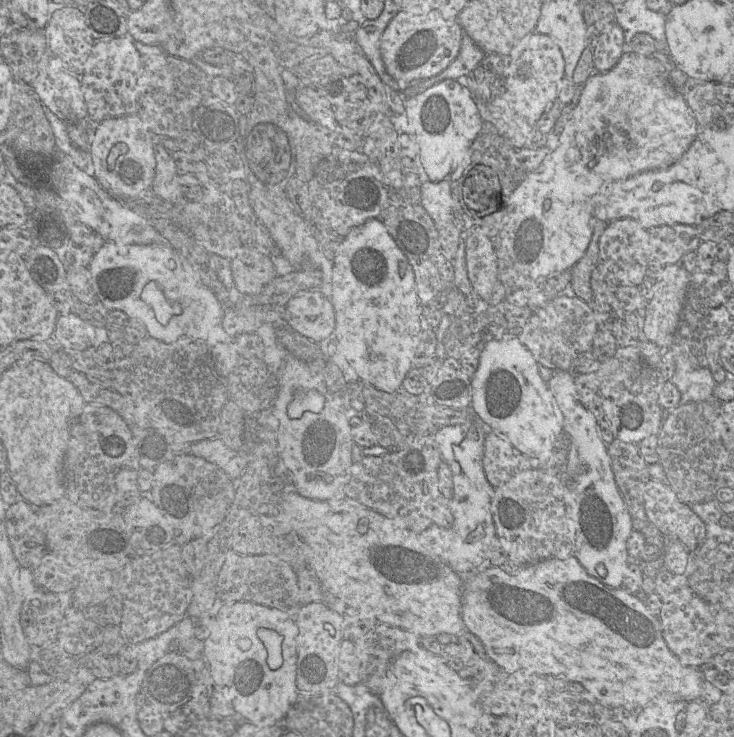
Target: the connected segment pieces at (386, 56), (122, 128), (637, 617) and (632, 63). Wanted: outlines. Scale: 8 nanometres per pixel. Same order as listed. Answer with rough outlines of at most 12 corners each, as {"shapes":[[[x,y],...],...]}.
{"shapes":[[[398,10],[381,37],[402,84],[438,75],[459,53],[458,17]],[[140,116],[92,131],[93,176],[119,200],[154,181],[159,138]],[[574,555],[464,578],[502,672],[631,712],[704,698],[660,616]],[[667,69],[594,72],[497,235],[505,300],[571,270],[608,183],[672,165],[700,127]]]}

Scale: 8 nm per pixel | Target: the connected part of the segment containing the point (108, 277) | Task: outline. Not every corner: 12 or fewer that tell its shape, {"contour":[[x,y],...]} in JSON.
{"contour":[[104,243],[100,302],[164,343],[207,340],[225,307],[170,245]]}

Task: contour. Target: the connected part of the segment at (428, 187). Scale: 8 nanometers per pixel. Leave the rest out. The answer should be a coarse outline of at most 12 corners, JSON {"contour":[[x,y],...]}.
{"contour":[[449,180],[420,184],[437,230],[454,221]]}

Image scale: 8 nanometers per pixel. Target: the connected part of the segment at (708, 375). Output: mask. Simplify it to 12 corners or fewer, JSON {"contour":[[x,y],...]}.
{"contour":[[675,357],[671,378],[679,404],[710,400],[717,385],[709,368]]}

